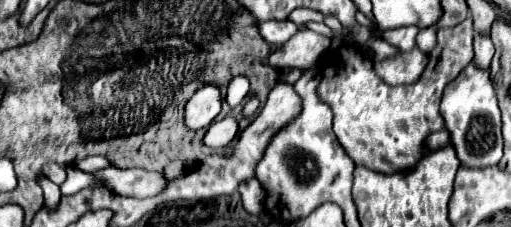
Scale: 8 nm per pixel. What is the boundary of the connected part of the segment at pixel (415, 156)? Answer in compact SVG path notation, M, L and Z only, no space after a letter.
M472 18L454 28L438 30L438 44L428 54L428 68L416 84L388 86L376 76L370 58L354 46L342 46L326 52L320 64L324 80L320 82L320 98L334 112L334 132L342 148L352 156L356 166L366 166L382 174L410 170L426 154L426 138L444 128L440 114L440 98L448 82L452 82L474 58L472 52Z

